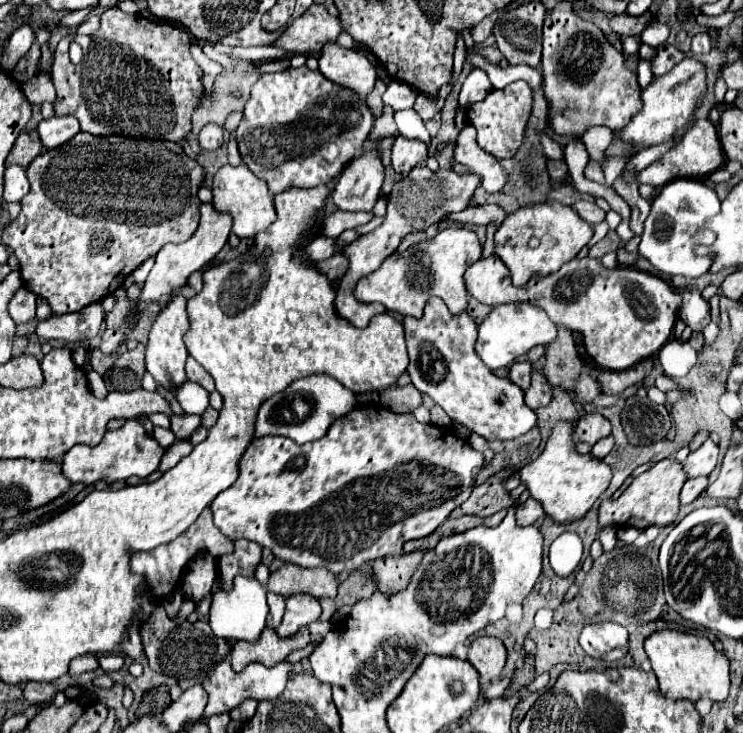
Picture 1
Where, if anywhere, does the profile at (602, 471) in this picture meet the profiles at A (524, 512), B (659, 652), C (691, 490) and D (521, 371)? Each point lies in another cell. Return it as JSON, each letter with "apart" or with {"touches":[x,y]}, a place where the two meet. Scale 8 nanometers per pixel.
{"A":{"touches":[539,502]},"B":"apart","C":"apart","D":"apart"}

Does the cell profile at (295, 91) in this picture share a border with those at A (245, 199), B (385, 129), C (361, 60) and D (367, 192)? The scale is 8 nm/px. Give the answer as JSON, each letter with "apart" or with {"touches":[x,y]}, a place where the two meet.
{"A":{"touches":[260,177]},"B":{"touches":[370,130]},"C":{"touches":[340,85]},"D":{"touches":[346,166]}}

